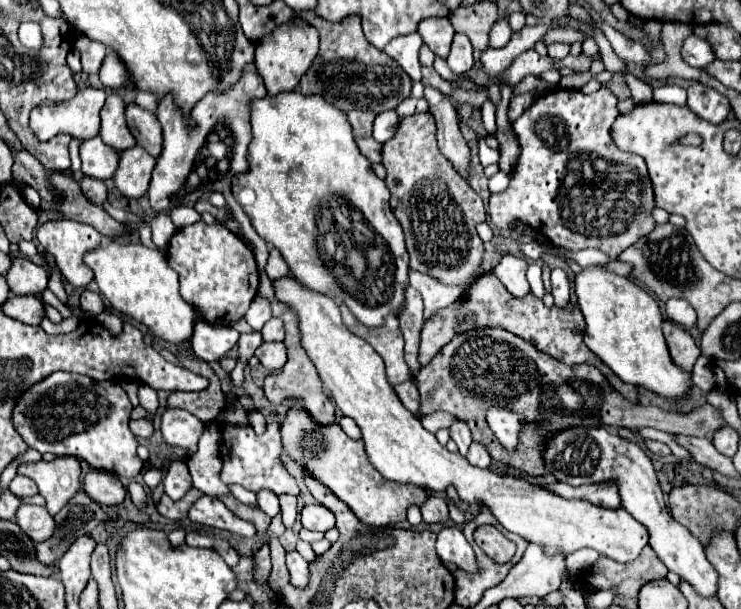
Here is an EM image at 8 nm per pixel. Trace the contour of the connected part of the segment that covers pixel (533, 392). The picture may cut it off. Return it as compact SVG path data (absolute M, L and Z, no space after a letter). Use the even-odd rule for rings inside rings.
M471 330L453 338L453 342L443 346L433 362L415 376L415 380L421 394L421 416L433 414L437 410L457 416L469 424L473 440L485 442L493 460L501 460L503 464L519 468L527 476L541 476L545 472L545 444L557 432L567 428L625 426L635 430L651 426L673 434L707 436L725 426L719 410L709 404L695 408L689 414L681 414L655 406L625 402L625 398L615 394L595 366L565 366L555 358L549 358L549 354L535 350L533 344L521 342L521 338L507 334L505 330ZM489 406L505 406L521 416L523 430L519 434L515 452L507 452L493 436L485 420Z

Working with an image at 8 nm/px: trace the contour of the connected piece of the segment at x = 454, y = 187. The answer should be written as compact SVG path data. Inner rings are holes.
M413 114L401 120L395 138L383 144L383 166L387 168L385 184L391 192L391 210L405 232L407 252L411 256L409 268L449 284L467 282L467 276L471 276L471 272L479 266L479 260L483 258L483 242L477 236L475 226L479 222L485 222L485 208L479 194L457 174L449 160L439 152L435 140L435 122L431 114Z

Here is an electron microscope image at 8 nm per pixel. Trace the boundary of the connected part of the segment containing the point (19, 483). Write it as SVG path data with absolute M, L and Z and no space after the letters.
M17 474L17 476L11 480L9 490L11 490L15 496L19 496L19 498L35 496L35 494L37 494L37 486L35 486L35 482L29 480L27 476L21 476L21 474Z

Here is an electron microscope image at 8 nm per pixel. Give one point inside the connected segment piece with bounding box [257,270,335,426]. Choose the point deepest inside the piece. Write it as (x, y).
(297, 380)

